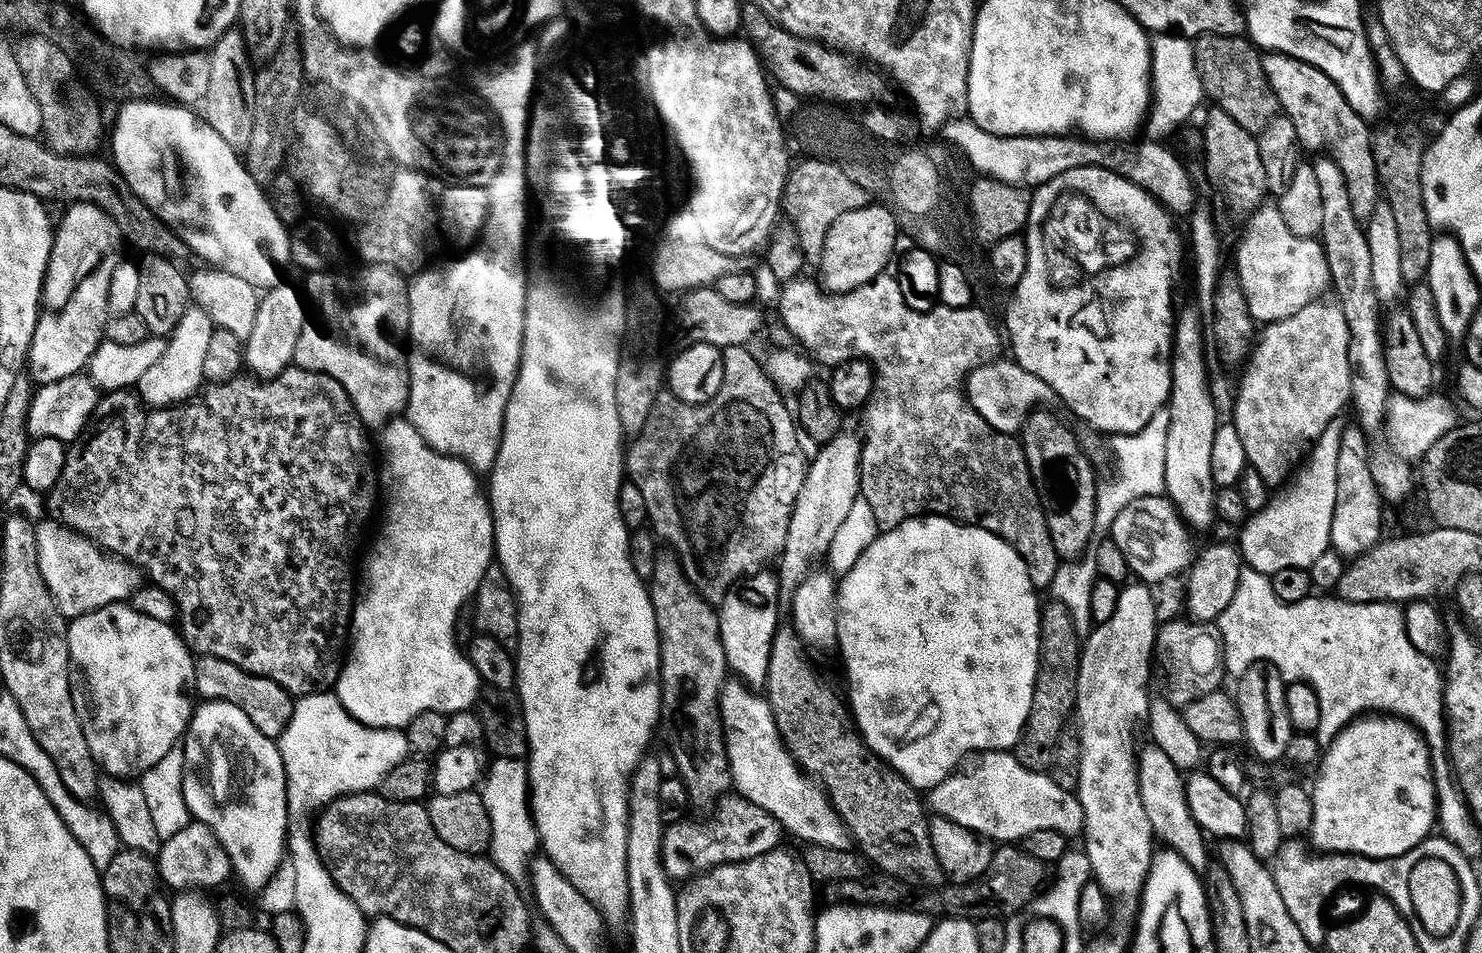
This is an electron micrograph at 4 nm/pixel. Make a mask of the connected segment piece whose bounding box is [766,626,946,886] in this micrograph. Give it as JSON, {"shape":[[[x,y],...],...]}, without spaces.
{"shape":[[[784,626],[777,631],[766,699],[772,706],[776,729],[781,732],[787,751],[818,782],[839,823],[841,820],[856,839],[855,847],[869,861],[872,859],[883,875],[898,881],[906,878],[906,886],[916,886],[916,870],[920,870],[933,885],[945,883],[938,854],[934,854],[928,825],[930,816],[921,793],[864,743],[845,697],[841,693],[839,696],[816,673],[808,653],[795,627]]]}

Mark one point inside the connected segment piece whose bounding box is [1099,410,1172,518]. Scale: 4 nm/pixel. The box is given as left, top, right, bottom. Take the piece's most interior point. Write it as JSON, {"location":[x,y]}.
{"location":[1140,459]}

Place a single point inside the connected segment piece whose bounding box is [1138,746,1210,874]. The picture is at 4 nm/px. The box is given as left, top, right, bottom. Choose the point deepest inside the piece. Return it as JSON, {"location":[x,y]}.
{"location":[1164,798]}

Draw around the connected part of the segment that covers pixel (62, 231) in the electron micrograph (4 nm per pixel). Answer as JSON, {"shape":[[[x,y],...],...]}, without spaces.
{"shape":[[[82,202],[72,204],[67,207],[68,211],[64,218],[57,223],[54,235],[53,246],[51,250],[51,260],[48,263],[47,278],[44,280],[44,294],[42,302],[45,307],[50,306],[51,311],[57,312],[68,304],[75,295],[77,286],[80,285],[86,277],[102,263],[102,258],[106,257],[123,239],[120,227],[114,222],[108,212],[101,210],[97,205]]]}

